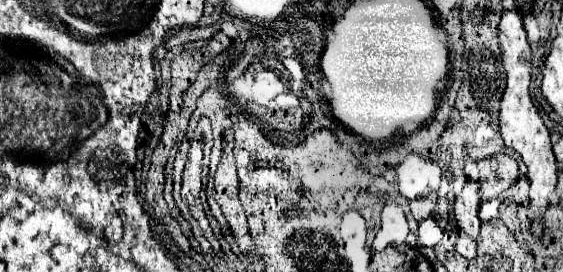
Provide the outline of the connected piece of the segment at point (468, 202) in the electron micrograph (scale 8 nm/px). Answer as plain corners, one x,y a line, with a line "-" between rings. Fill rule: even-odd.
466,183
460,195
456,195
454,203
454,215
456,223
462,233
466,233
470,239
478,239
480,233
480,219
478,219
478,207
480,207
480,195
474,191
476,183

